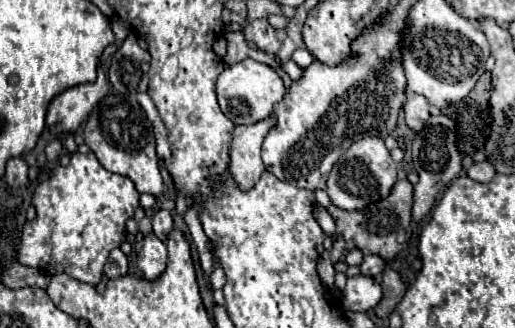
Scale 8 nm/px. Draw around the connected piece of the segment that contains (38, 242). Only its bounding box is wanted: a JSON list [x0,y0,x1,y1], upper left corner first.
[17,153,139,287]

